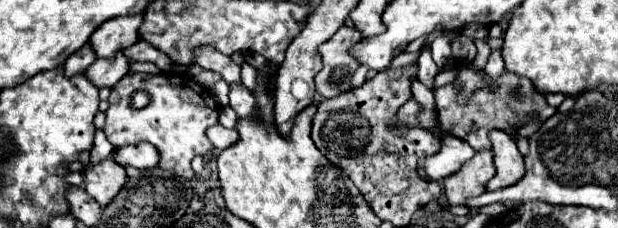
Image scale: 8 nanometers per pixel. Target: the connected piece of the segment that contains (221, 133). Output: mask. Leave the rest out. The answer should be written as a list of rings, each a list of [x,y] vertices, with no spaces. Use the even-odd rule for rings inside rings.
[[[222,125],[210,127],[210,129],[206,131],[206,135],[210,137],[210,141],[214,143],[214,147],[216,147],[218,151],[222,151],[222,149],[234,145],[234,141],[238,141],[238,131],[236,131],[236,129],[226,129],[226,127],[222,127]]]

